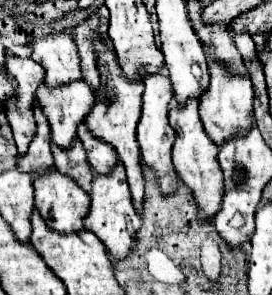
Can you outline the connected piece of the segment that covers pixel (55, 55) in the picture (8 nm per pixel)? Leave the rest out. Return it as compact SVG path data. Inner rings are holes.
M68 32L32 38L32 60L46 70L46 84L66 84L80 76L78 48Z

